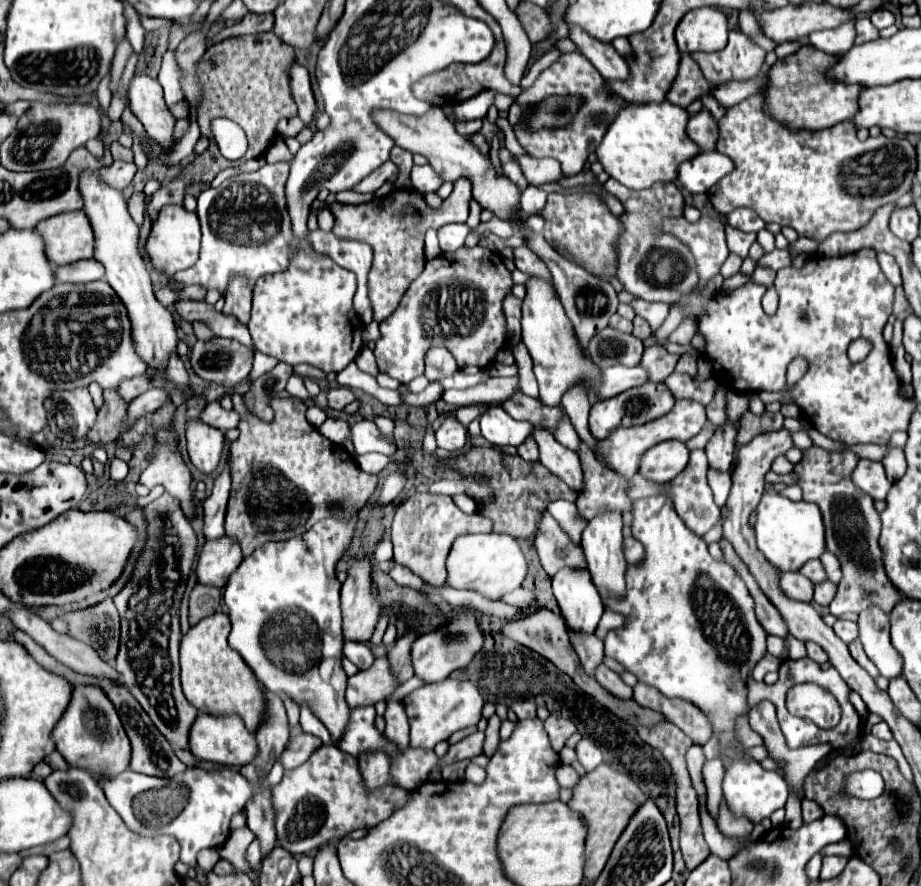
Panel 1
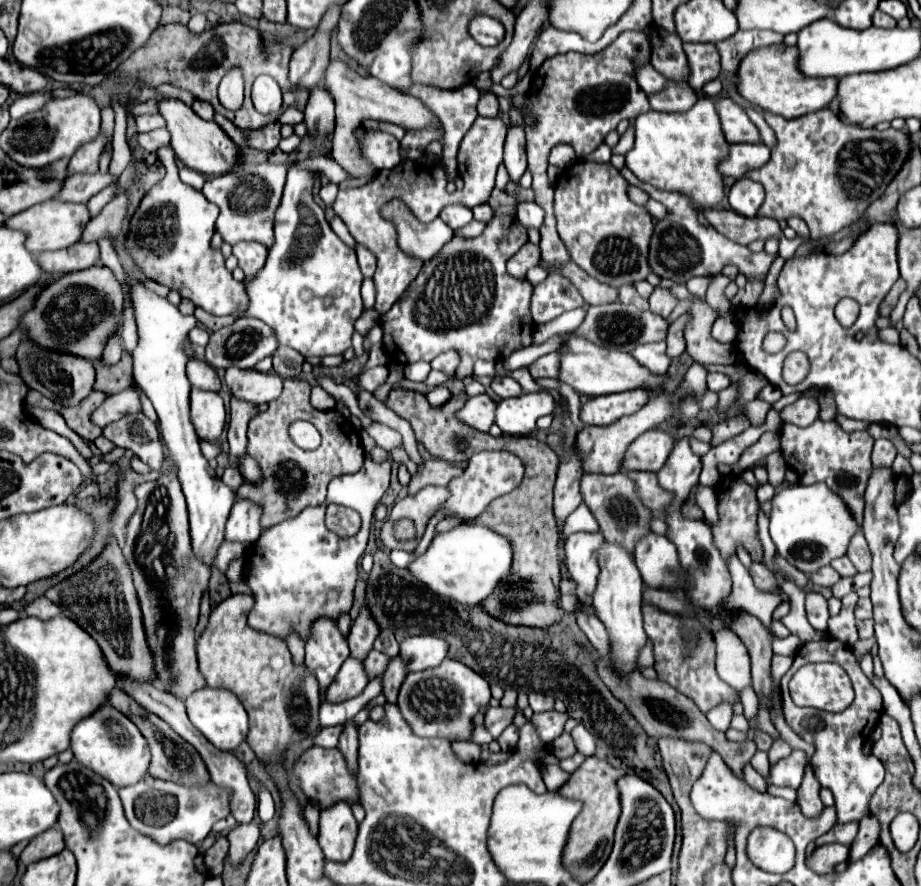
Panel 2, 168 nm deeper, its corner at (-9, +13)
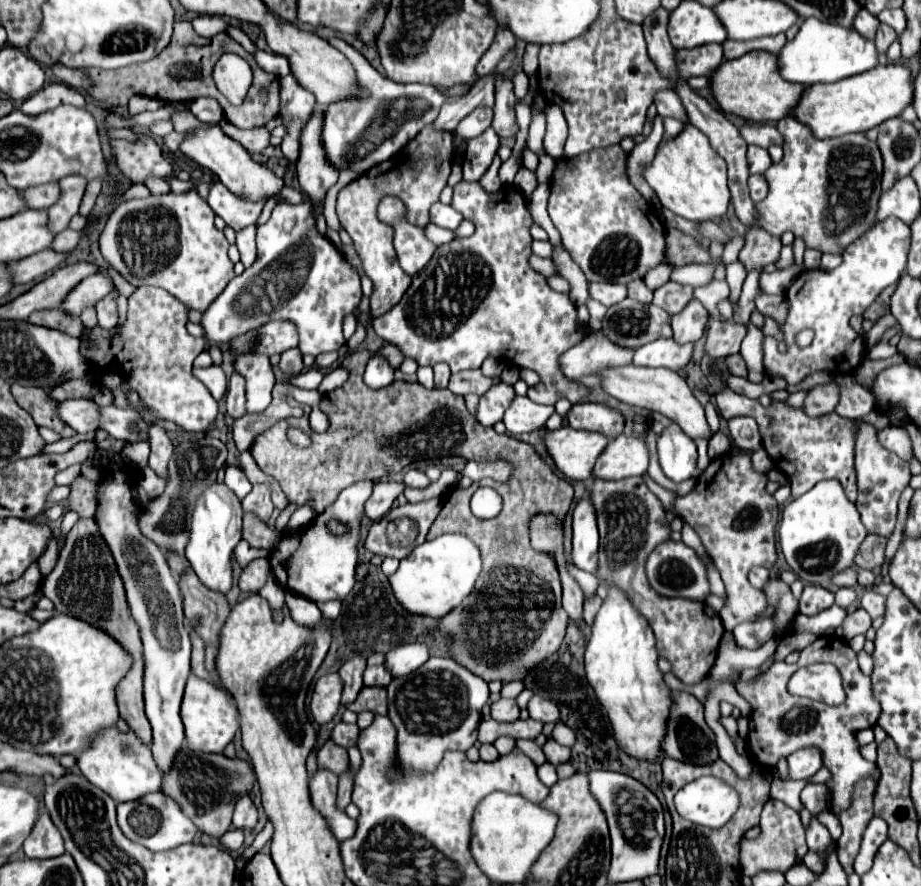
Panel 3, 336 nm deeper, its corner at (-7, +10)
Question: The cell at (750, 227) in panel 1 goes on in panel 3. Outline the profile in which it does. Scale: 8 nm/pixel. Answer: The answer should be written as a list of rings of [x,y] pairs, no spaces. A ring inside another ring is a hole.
[[[750,175],[748,189],[750,189],[750,197],[754,203],[762,201],[766,197],[766,191],[768,191],[768,183],[764,181],[764,175]]]

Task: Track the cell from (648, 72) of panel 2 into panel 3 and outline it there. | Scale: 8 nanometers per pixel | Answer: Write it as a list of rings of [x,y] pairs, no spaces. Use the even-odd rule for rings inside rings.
[[[660,89],[654,95],[654,105],[658,109],[658,115],[678,115],[678,119],[686,119],[686,111],[682,111],[682,103],[678,95],[672,89]]]

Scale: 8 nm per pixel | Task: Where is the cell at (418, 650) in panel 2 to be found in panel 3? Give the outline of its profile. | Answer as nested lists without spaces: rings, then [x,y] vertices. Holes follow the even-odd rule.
[[[408,643],[400,645],[386,653],[386,669],[392,673],[392,677],[408,675],[422,667],[430,659],[426,643]]]

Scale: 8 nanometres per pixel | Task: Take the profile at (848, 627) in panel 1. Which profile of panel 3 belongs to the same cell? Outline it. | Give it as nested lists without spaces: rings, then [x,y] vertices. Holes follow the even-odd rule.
[[[866,591],[860,599],[860,607],[866,609],[870,613],[872,619],[880,617],[882,611],[884,611],[884,597],[882,595],[876,595],[874,591]]]

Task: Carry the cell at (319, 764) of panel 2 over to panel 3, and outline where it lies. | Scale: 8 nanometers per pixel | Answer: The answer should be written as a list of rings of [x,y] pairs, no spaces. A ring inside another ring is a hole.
[[[326,741],[320,747],[320,751],[316,753],[316,761],[318,761],[318,769],[328,769],[334,775],[338,775],[338,773],[346,771],[346,767],[348,767],[348,753],[346,753],[346,749]]]

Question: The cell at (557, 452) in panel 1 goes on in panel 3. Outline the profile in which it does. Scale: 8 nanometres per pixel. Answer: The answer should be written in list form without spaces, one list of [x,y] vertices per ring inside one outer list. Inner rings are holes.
[[[626,477],[620,481],[594,479],[588,487],[588,495],[594,505],[600,529],[598,579],[604,583],[618,583],[618,587],[624,587],[634,607],[648,619],[656,635],[658,655],[670,661],[672,673],[684,685],[702,683],[716,661],[718,641],[724,633],[724,627],[718,615],[704,603],[660,597],[652,587],[648,587],[644,571],[646,555],[650,555],[650,551],[658,543],[666,541],[670,535],[662,503],[646,487],[642,477]]]

